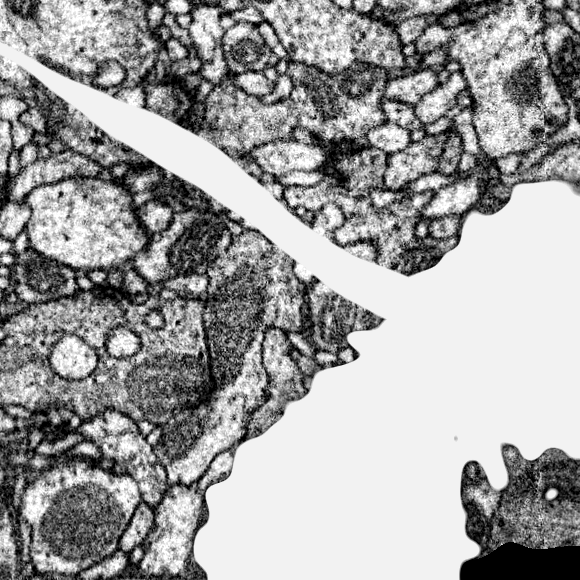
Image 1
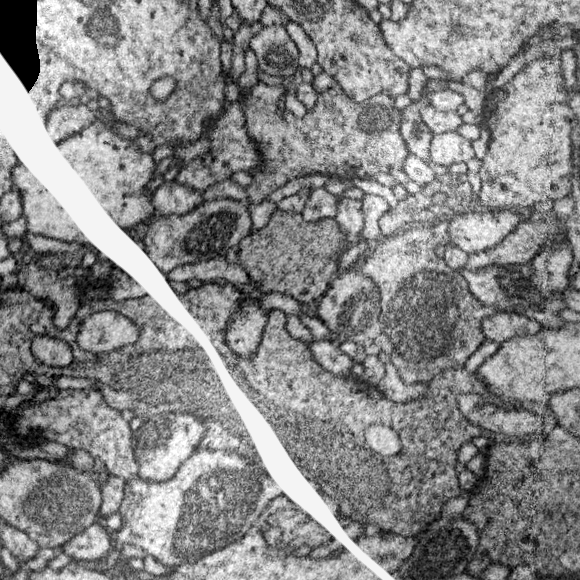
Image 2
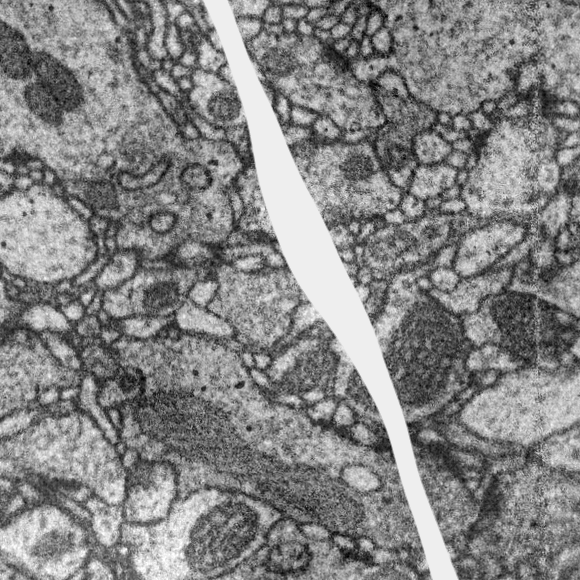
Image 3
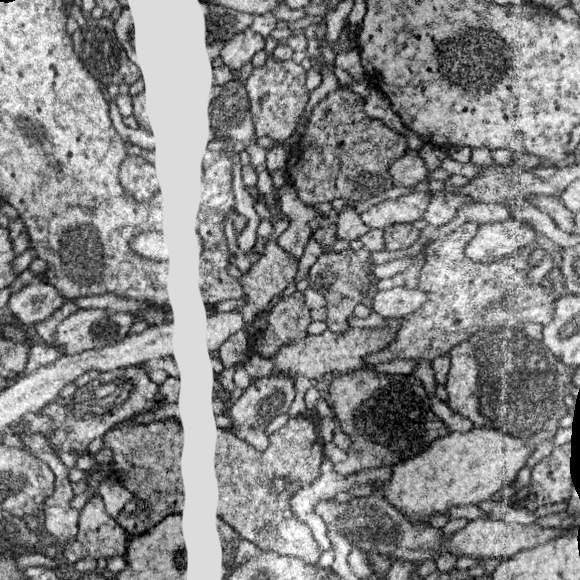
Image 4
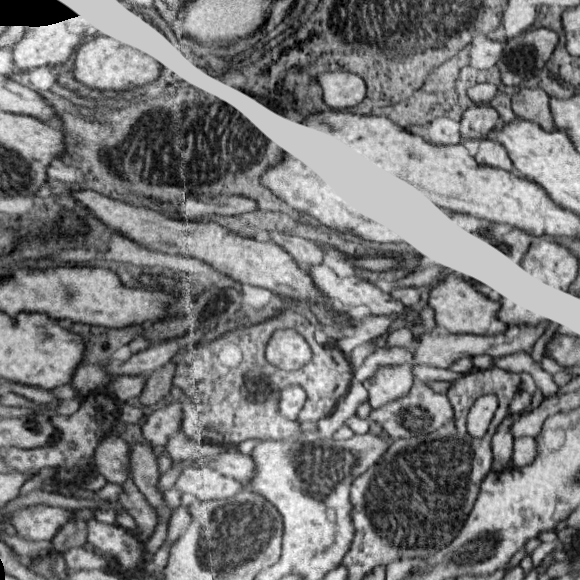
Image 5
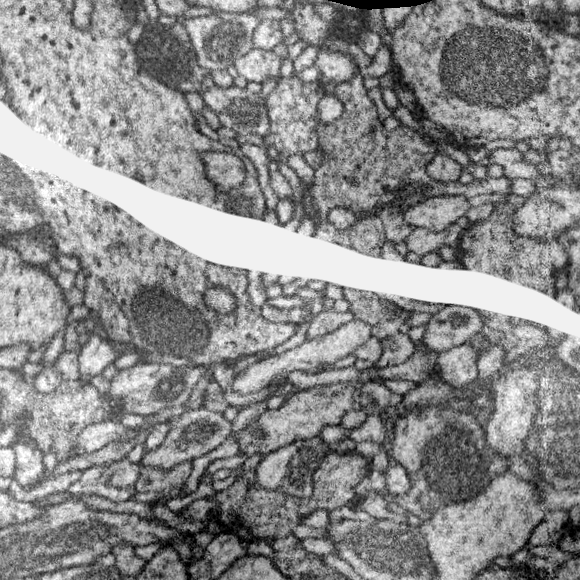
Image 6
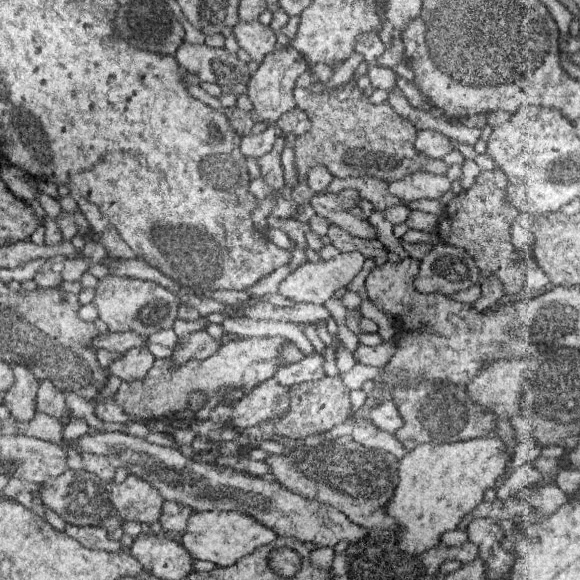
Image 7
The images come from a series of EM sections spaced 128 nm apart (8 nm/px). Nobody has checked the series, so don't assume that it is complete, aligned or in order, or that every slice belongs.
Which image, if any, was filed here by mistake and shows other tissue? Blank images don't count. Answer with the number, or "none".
5

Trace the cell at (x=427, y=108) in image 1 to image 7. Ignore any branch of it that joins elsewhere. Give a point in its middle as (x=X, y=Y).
(x=419, y=185)

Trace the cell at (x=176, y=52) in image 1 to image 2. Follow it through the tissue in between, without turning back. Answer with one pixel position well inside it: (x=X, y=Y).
(x=214, y=21)

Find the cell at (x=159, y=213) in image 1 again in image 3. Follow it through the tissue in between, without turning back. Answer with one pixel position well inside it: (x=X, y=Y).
(x=124, y=265)

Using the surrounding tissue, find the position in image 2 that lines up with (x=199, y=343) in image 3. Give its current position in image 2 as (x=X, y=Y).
(x=233, y=296)

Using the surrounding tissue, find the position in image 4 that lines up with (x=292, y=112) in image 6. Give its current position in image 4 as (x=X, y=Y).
(x=269, y=103)

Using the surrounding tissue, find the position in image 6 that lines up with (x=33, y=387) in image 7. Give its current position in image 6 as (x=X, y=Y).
(x=49, y=477)

